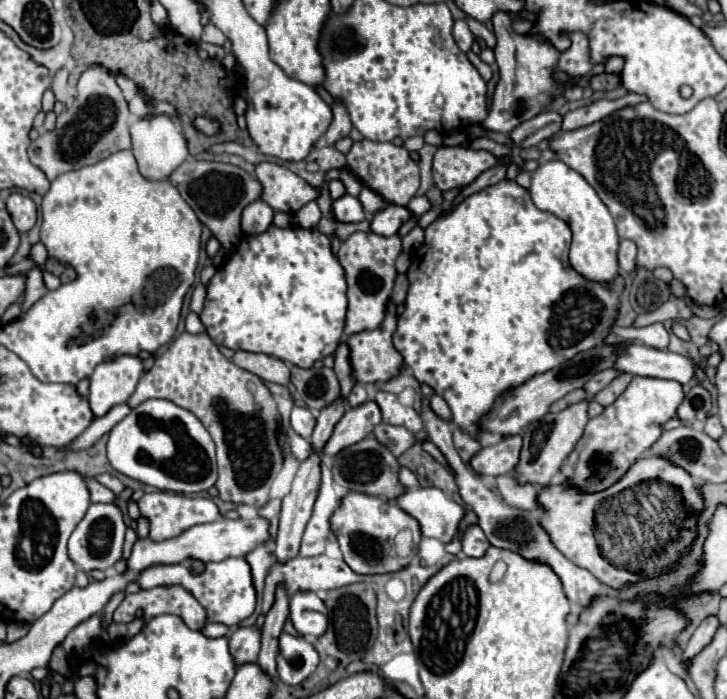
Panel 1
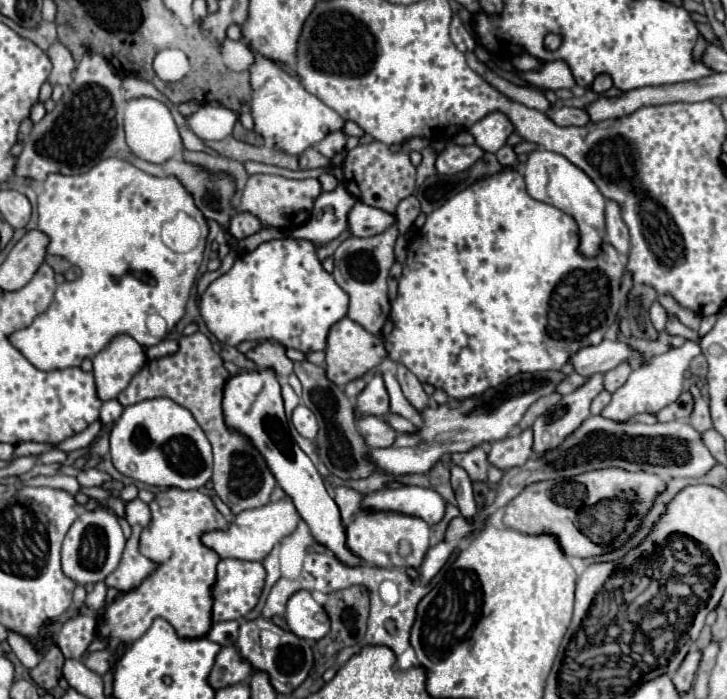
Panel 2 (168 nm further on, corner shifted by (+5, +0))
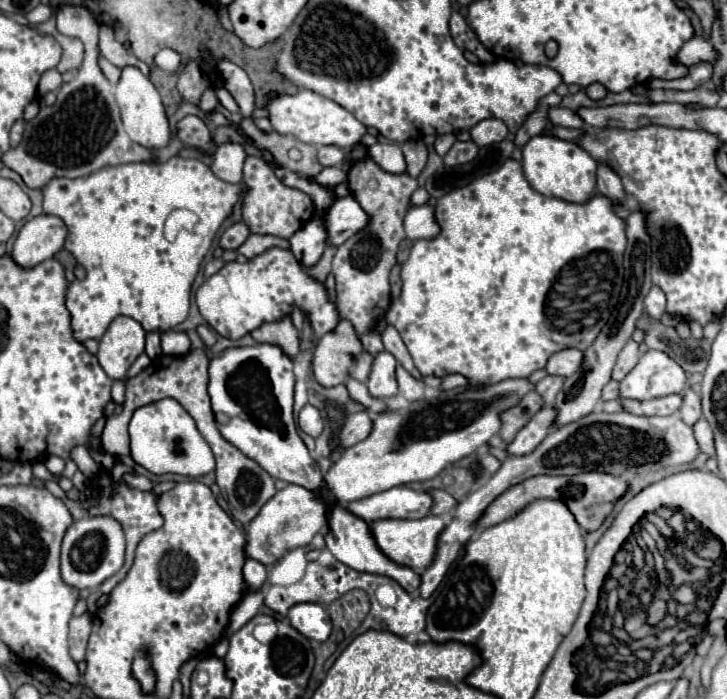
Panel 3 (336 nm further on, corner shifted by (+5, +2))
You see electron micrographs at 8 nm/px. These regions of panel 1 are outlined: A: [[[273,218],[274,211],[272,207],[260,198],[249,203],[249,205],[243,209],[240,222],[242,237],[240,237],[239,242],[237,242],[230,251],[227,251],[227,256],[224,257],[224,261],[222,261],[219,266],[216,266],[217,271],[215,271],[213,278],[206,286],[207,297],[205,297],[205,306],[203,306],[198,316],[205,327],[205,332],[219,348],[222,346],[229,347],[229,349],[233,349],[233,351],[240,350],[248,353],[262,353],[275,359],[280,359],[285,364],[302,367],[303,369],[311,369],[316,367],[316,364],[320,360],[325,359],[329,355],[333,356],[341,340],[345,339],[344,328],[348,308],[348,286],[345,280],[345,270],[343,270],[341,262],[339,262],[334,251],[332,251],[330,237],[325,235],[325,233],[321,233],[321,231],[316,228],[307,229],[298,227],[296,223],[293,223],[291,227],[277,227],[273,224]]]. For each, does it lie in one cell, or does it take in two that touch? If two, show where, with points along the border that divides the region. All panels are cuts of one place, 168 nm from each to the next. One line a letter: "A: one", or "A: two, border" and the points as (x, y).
A: two, border (272, 224), (260, 233), (242, 234)

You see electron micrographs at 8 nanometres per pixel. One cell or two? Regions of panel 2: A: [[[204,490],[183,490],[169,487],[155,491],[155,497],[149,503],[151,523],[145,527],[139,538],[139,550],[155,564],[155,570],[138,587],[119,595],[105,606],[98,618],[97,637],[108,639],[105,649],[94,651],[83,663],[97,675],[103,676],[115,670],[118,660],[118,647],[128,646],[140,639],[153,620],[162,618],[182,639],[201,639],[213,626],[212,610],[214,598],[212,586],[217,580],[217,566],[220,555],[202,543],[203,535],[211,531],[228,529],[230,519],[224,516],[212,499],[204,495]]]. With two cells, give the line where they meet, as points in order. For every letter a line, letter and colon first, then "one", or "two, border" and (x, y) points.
A: one

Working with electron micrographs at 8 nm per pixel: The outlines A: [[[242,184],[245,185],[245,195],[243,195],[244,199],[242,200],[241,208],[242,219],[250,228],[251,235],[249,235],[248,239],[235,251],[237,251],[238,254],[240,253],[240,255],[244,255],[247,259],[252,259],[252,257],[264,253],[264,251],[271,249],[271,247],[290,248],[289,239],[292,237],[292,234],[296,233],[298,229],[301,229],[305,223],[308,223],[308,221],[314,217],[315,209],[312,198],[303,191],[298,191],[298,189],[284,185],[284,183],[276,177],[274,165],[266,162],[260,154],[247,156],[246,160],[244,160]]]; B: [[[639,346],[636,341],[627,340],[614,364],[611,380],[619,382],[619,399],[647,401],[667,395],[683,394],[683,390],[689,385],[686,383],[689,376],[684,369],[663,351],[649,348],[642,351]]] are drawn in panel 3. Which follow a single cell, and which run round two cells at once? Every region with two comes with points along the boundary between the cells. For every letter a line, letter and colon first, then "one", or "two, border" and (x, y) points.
A: two, border (251, 234), (269, 233), (282, 236), (288, 240)
B: two, border (642, 351), (637, 362), (618, 381)

